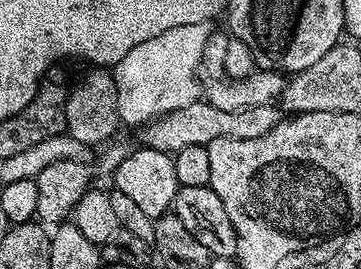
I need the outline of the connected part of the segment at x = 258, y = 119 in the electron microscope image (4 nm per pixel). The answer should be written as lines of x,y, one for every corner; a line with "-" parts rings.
198,98
183,110
175,110
166,116
158,116
140,129
140,143
146,148
163,150
175,154
183,150
183,146
207,146
215,142
215,138
231,138
246,140
247,138
263,138
283,119
283,112
276,103
263,106
247,106
247,110
218,110
204,100

